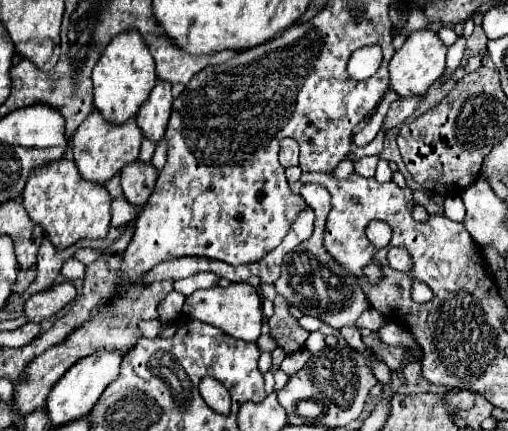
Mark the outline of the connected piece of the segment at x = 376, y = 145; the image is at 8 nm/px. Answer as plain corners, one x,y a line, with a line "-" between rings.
381,128
374,138
368,145
363,147
358,147
354,152
354,157
352,159
353,163
356,160
364,156
378,155
383,150
383,142
385,137
385,131

